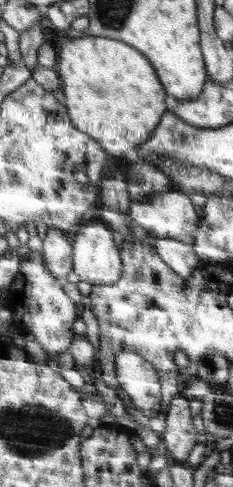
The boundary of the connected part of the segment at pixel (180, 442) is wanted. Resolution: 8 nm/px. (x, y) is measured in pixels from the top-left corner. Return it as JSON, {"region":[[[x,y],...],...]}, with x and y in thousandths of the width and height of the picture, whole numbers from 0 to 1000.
{"region":[[[760,811],[725,832],[712,881],[687,891],[717,922],[717,938],[738,951],[785,951],[837,916],[828,848],[790,813]]]}

